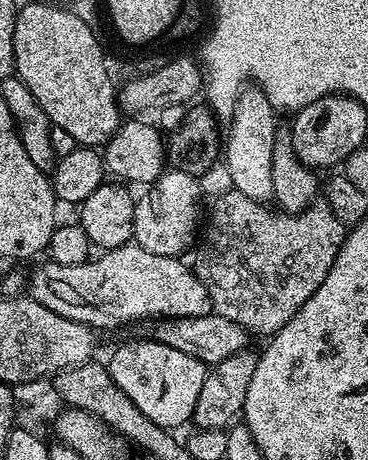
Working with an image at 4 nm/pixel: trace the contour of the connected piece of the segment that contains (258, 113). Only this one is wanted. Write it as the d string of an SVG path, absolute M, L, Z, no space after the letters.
M252 84L246 85L237 98L233 117L227 122L227 139L223 144L223 165L229 173L229 184L253 202L268 203L273 196L271 184L271 159L275 156L275 140L279 133L277 127L278 111L267 96Z

